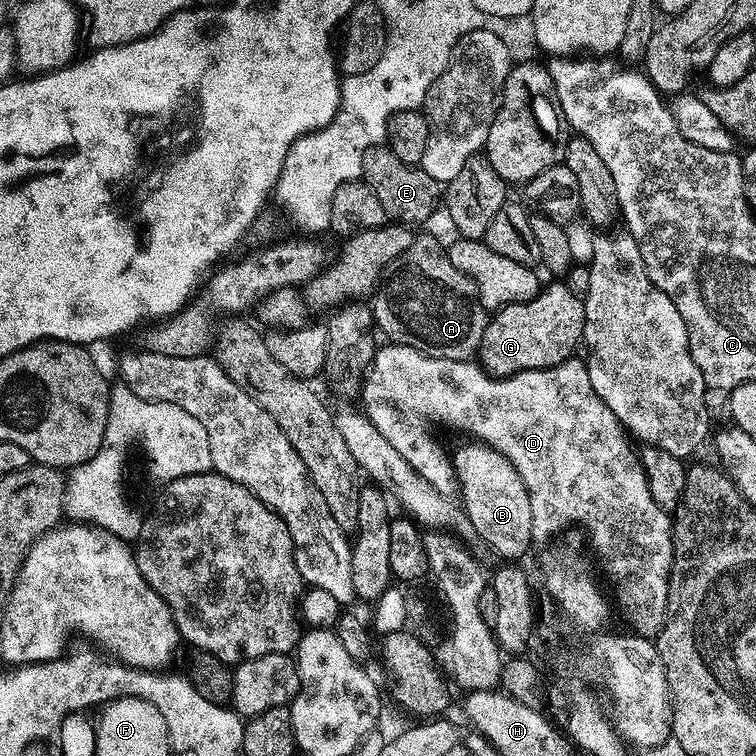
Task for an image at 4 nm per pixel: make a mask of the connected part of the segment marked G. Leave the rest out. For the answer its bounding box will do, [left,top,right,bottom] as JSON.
[478,282,584,378]

